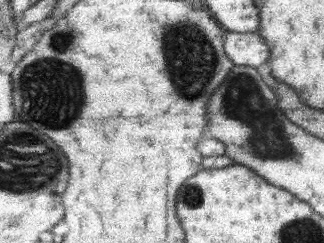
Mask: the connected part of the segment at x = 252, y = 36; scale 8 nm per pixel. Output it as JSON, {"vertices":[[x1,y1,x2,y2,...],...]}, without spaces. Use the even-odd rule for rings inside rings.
{"vertices":[[228,31,225,36,225,52,238,66,258,68,270,60,270,46,260,33]]}

